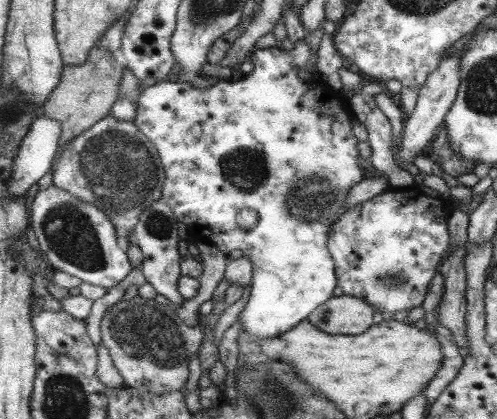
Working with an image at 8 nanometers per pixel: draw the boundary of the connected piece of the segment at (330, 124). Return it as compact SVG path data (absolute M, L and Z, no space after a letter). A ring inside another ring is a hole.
M279 47L266 49L255 48L250 54L249 63L253 70L249 75L237 75L231 80L221 79L215 85L209 85L205 89L193 86L187 81L158 81L143 89L139 96L138 114L133 122L140 128L141 133L158 150L162 166L166 174L166 183L163 186L163 201L171 208L173 215L181 224L182 230L192 240L207 242L219 248L226 256L233 250L241 250L242 256L249 256L253 264L253 277L250 296L244 310L239 314L237 321L243 325L243 331L261 339L278 337L290 331L301 322L305 321L318 306L325 304L333 297L333 290L338 286L338 276L335 271L333 257L327 248L327 238L331 232L331 226L338 219L337 214L346 206L350 190L359 185L363 179L363 168L359 166L359 152L357 152L357 138L351 130L351 118L347 98L343 98L341 92L325 86L325 82L317 82L320 73L317 69L317 52L311 50L299 50L294 48L291 52L283 52L283 56L277 56ZM299 72L309 74L311 78L299 78ZM243 209L251 209L259 217L256 224L246 226L240 221L240 213Z

